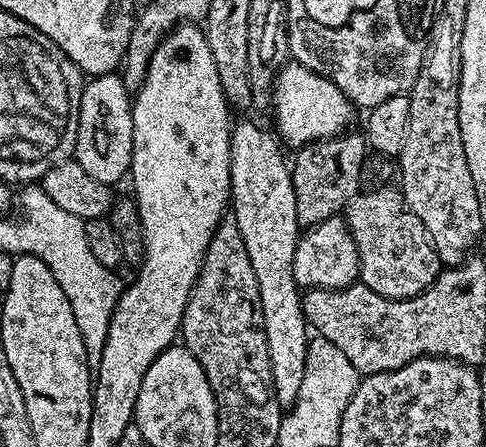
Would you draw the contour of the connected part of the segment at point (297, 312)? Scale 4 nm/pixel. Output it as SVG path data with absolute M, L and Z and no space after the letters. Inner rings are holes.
M239 123L231 130L231 199L230 211L235 211L233 222L245 238L245 250L249 250L249 262L253 262L253 274L257 274L257 286L261 294L263 329L269 346L269 362L273 374L275 397L280 409L287 410L295 403L301 390L301 378L305 378L305 358L309 343L309 321L303 314L303 299L299 284L293 274L295 247L301 239L301 226L297 222L297 202L293 194L293 182L289 160L283 157L284 149L274 135L270 136L255 124Z

